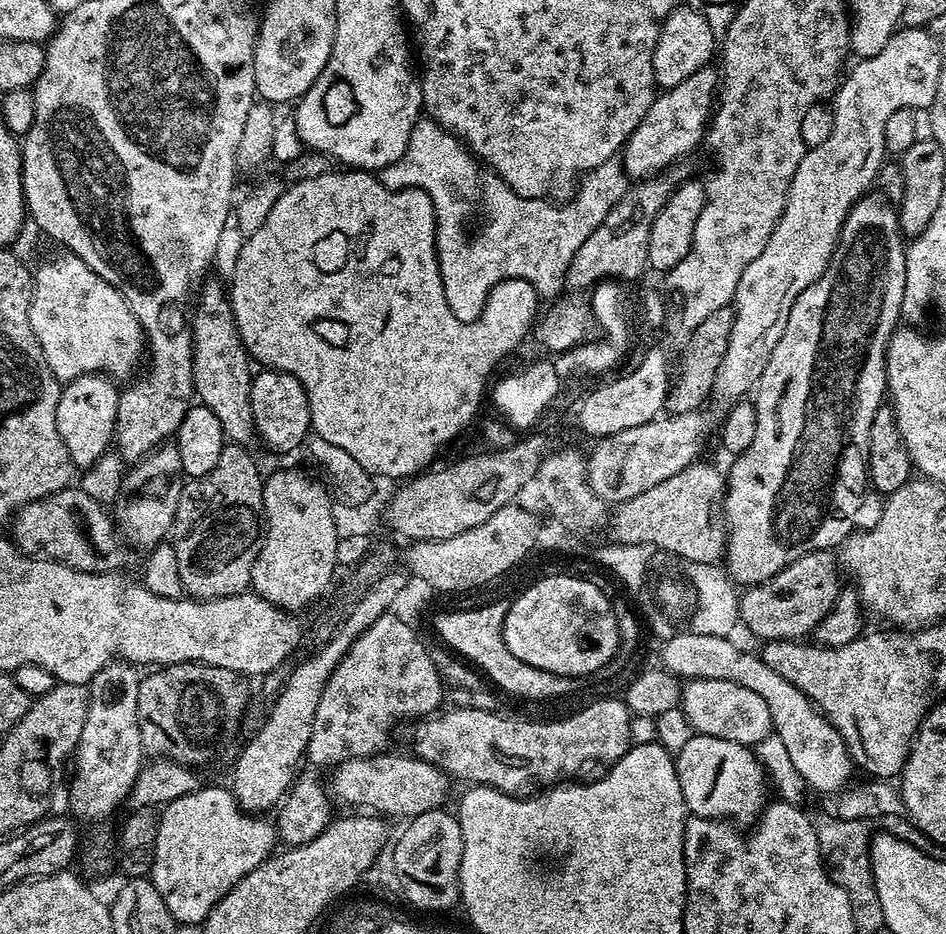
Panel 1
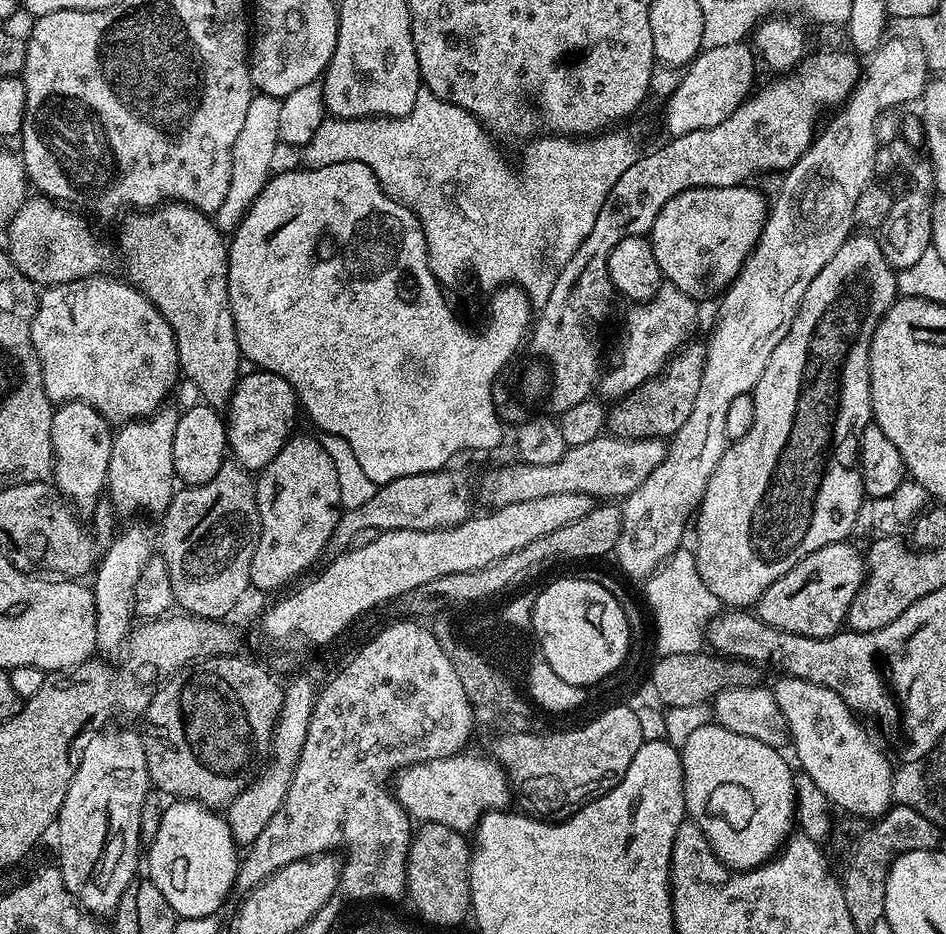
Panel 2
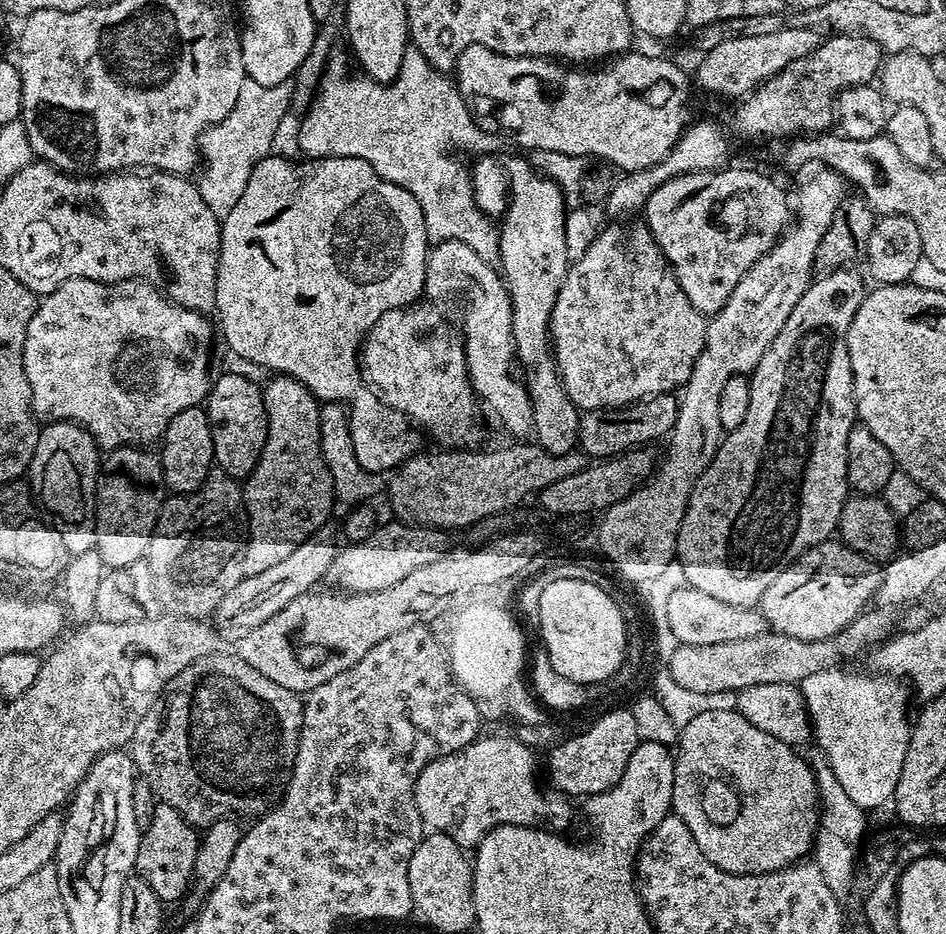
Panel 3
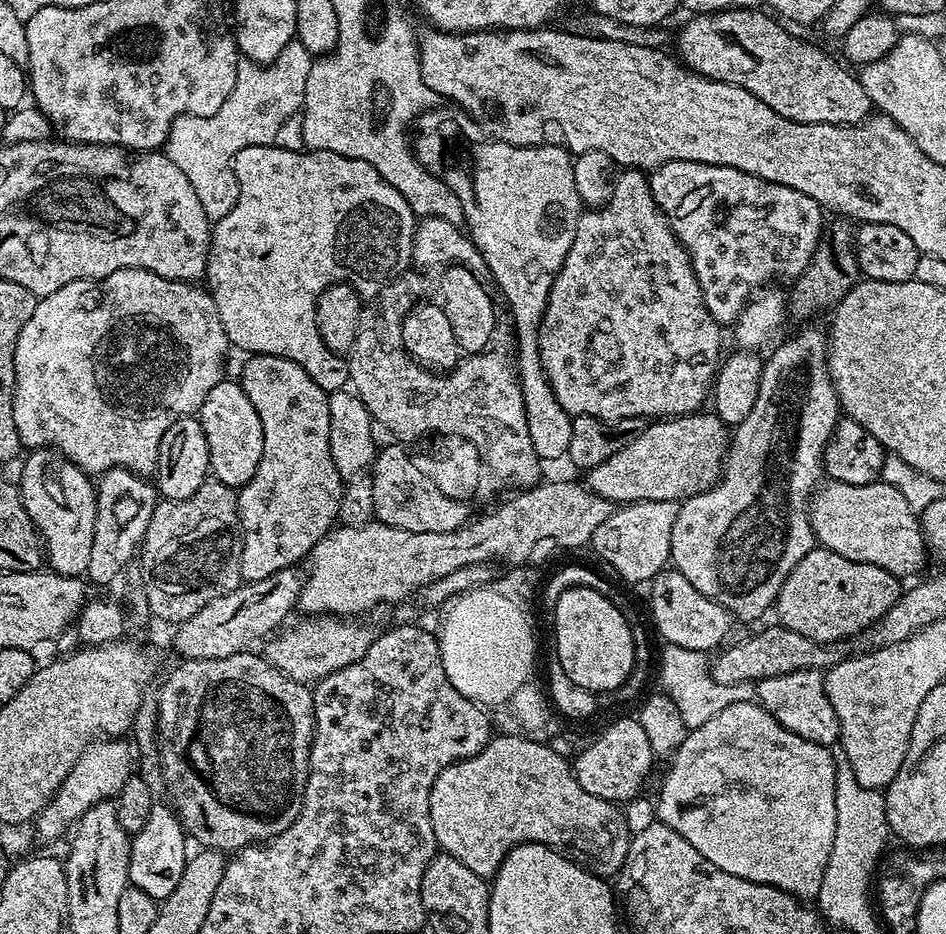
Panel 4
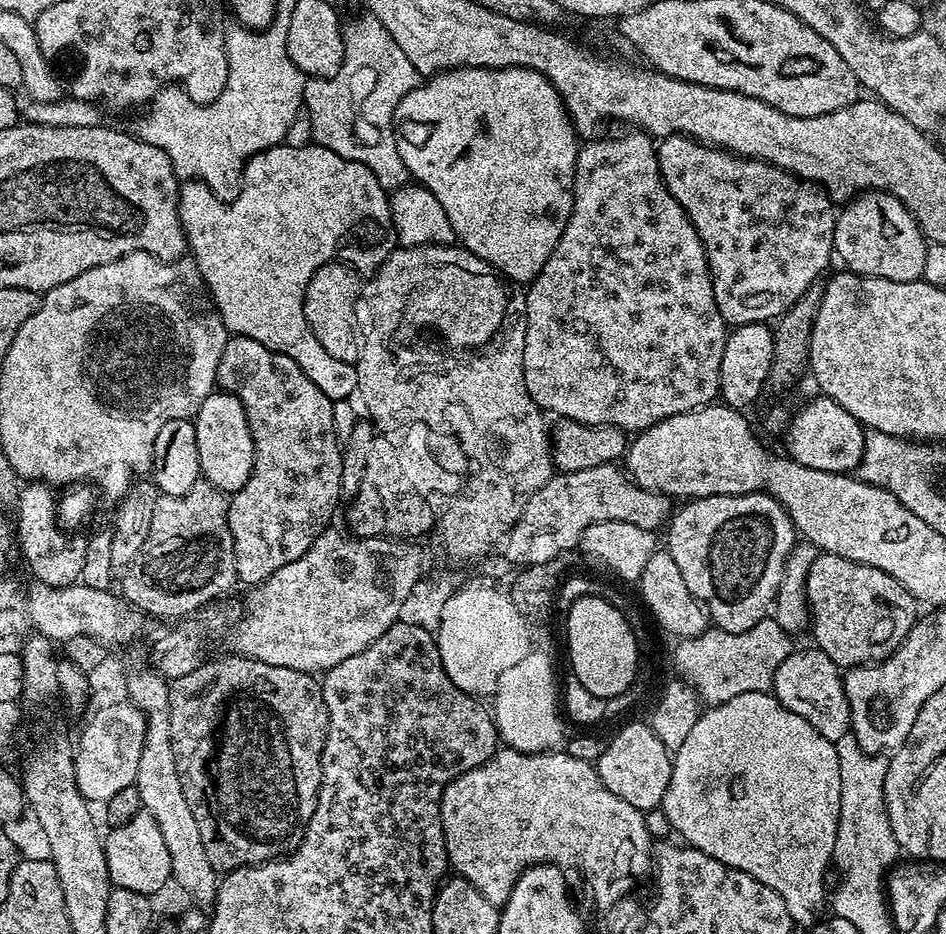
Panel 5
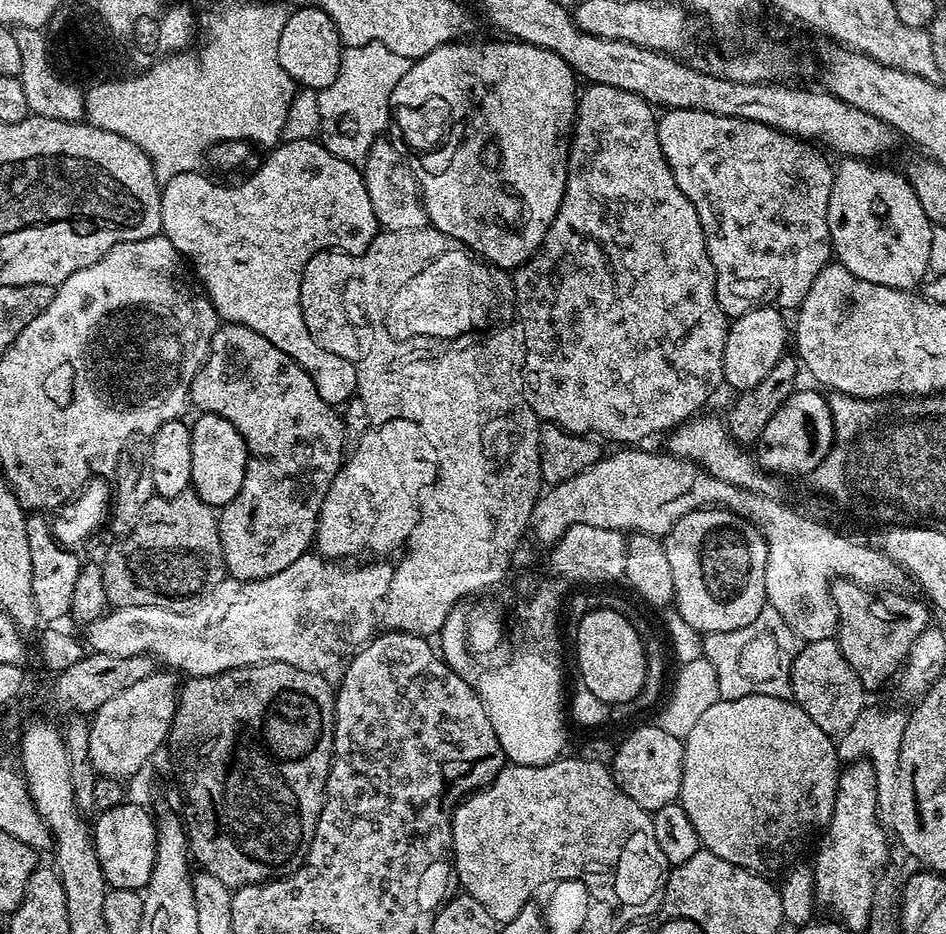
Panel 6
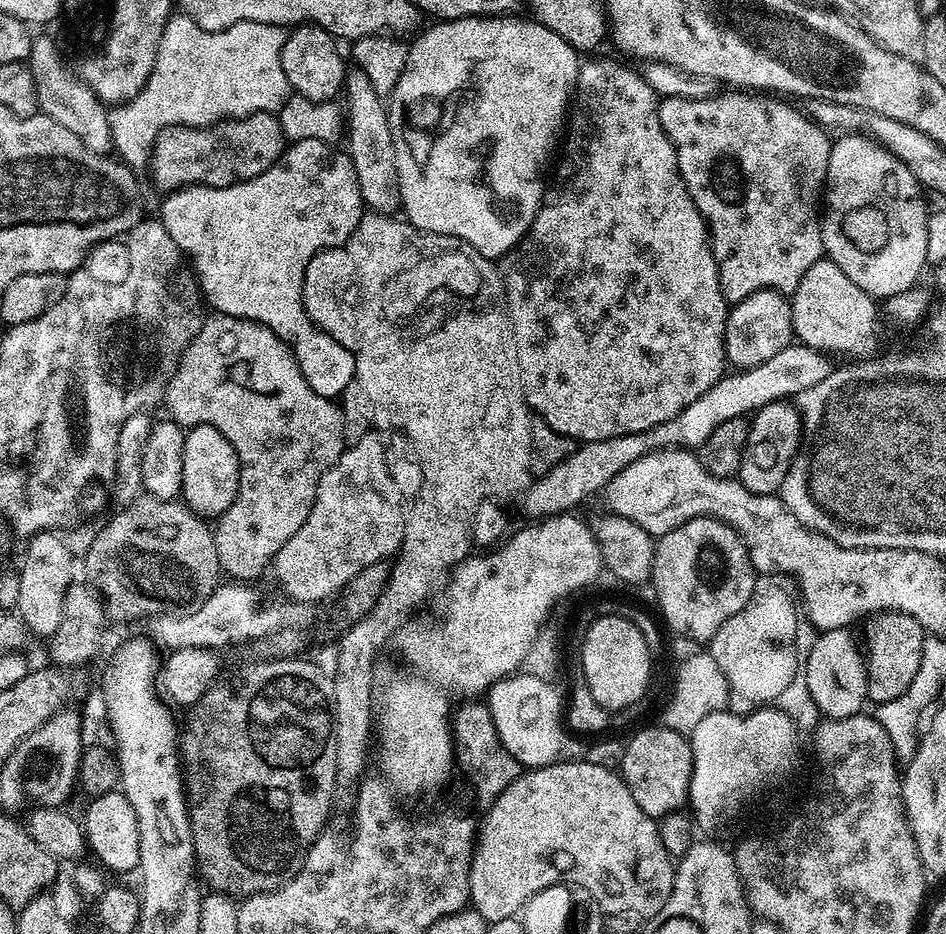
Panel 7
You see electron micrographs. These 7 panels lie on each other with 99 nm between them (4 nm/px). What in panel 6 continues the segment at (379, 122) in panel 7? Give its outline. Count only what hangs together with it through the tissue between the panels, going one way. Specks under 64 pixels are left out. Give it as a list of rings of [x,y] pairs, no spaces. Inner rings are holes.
[[[378,138],[372,144],[362,164],[366,194],[370,196],[370,206],[374,206],[376,223],[386,232],[427,228],[428,215],[424,209],[424,201],[420,199],[420,187],[399,149],[384,139]]]

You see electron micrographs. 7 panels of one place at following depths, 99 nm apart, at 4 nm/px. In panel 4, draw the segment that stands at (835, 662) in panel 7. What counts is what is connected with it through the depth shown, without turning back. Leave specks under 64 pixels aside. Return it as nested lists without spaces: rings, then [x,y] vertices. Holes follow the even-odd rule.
[[[817,669],[794,670],[790,674],[766,678],[755,685],[754,696],[779,724],[786,726],[786,730],[815,744],[832,746],[839,741],[840,723],[834,714],[834,706],[830,706],[824,677]]]

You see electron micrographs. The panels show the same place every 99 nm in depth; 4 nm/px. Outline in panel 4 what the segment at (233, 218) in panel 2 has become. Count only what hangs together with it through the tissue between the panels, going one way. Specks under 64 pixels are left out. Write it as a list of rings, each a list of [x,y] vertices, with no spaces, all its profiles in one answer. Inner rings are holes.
[[[297,39],[281,50],[275,63],[263,65],[241,59],[236,67],[234,90],[230,90],[218,114],[180,116],[173,122],[166,155],[190,178],[190,186],[194,186],[194,194],[198,194],[198,202],[202,202],[209,221],[226,218],[238,202],[240,183],[234,167],[238,150],[255,144],[272,144],[282,124],[303,109],[306,77],[310,75],[313,59],[312,53]]]

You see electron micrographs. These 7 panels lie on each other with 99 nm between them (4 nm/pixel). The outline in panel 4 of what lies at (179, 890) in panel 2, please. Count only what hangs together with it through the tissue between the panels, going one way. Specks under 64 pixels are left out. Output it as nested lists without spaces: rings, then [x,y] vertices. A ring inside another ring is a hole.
[[[153,803],[149,817],[142,830],[131,837],[132,849],[128,855],[128,871],[126,880],[129,885],[138,890],[146,890],[150,898],[163,902],[182,882],[184,864],[190,855],[189,849],[184,849],[186,833],[180,823],[177,813],[167,803]]]

